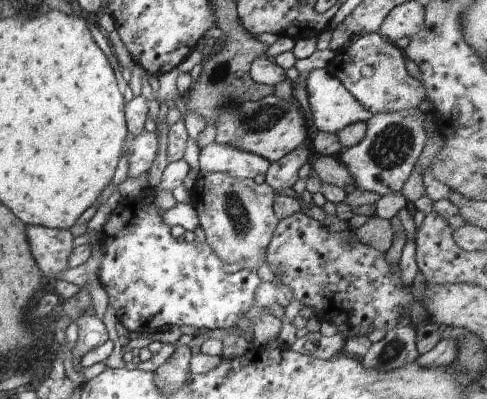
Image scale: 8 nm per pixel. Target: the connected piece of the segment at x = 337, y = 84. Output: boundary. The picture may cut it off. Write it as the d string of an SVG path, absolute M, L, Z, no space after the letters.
M326 68L313 70L306 78L306 90L310 98L310 112L312 112L312 124L319 131L337 134L342 128L356 124L357 122L368 122L373 113L366 110L352 93L336 77L330 76Z

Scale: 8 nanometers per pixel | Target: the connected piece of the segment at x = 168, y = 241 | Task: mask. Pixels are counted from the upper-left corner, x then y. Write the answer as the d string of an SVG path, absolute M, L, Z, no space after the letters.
M151 188L147 190L141 190L139 194L132 196L131 198L123 199L119 202L116 208L113 210L112 214L106 219L106 222L102 228L102 240L100 241L102 246L105 246L106 251L103 253L103 257L99 264L99 268L97 270L97 276L100 284L106 290L108 294L109 303L112 304L112 308L116 310L116 318L119 322L121 322L127 330L131 332L141 332L141 333L154 333L155 331L162 328L162 326L184 326L187 324L188 326L194 326L194 328L198 328L199 330L212 330L212 329L222 329L226 330L226 328L236 327L238 322L240 322L240 318L254 306L254 294L256 292L256 288L262 284L263 280L258 276L258 267L254 268L244 268L239 270L238 272L226 272L224 270L224 263L216 253L212 246L210 246L206 241L205 242L197 242L194 241L192 244L184 241L184 238L175 238L172 236L170 232L171 227L166 226L162 220L164 220L164 213L159 213L159 209L153 202L146 202L148 200L148 193L151 191Z

